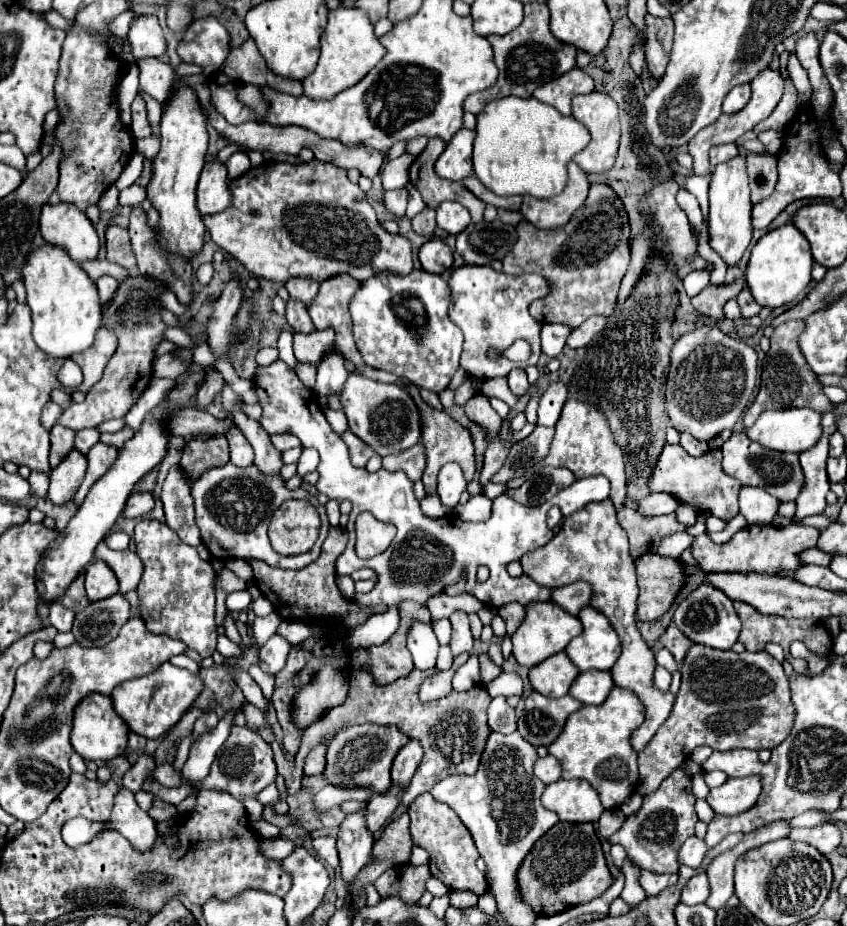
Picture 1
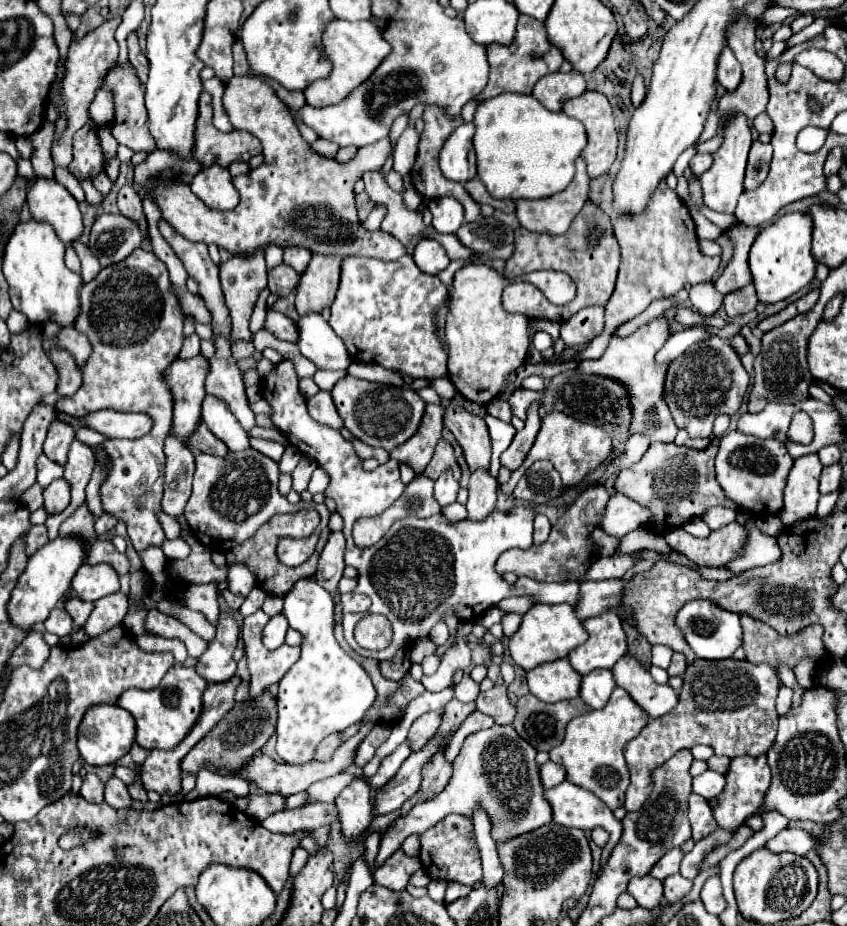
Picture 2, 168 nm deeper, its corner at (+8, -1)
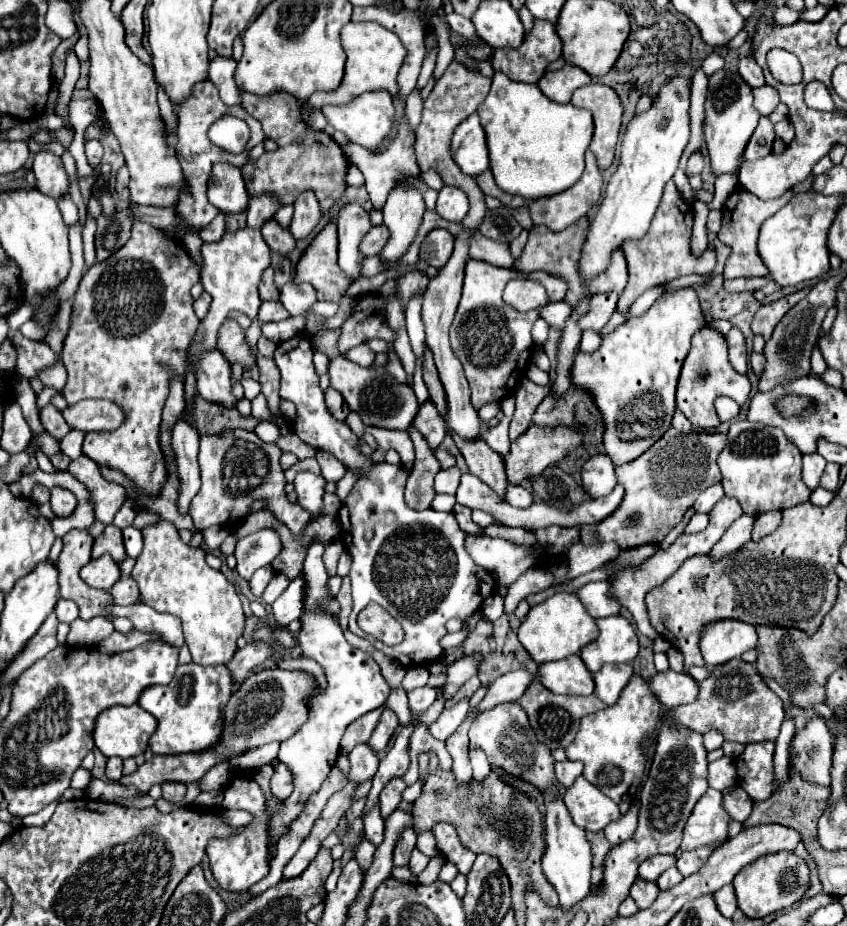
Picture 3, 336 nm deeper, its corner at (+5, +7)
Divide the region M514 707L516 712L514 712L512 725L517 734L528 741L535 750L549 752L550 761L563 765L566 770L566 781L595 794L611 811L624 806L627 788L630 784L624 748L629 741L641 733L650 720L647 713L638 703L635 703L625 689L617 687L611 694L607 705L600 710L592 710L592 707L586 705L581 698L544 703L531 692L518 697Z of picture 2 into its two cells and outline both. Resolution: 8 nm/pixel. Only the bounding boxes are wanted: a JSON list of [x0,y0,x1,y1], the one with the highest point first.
[[549,687,650,811],[512,692,592,752]]

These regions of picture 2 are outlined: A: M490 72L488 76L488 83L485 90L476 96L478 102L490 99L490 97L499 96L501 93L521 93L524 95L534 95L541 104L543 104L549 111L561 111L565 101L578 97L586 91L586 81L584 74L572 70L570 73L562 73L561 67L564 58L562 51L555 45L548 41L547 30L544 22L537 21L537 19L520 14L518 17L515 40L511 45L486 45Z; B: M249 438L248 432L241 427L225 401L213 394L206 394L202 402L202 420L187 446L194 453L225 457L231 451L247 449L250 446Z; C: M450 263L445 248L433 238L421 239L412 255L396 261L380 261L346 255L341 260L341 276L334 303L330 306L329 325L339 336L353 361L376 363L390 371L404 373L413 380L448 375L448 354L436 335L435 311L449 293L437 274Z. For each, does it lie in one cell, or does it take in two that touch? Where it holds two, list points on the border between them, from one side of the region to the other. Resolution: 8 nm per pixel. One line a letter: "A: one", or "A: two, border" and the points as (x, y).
A: two, border (559, 72), (555, 71), (545, 74), (533, 86), (532, 93)
B: two, border (202, 419), (206, 426), (230, 451)
C: two, border (412, 255), (414, 263), (421, 270), (436, 276)

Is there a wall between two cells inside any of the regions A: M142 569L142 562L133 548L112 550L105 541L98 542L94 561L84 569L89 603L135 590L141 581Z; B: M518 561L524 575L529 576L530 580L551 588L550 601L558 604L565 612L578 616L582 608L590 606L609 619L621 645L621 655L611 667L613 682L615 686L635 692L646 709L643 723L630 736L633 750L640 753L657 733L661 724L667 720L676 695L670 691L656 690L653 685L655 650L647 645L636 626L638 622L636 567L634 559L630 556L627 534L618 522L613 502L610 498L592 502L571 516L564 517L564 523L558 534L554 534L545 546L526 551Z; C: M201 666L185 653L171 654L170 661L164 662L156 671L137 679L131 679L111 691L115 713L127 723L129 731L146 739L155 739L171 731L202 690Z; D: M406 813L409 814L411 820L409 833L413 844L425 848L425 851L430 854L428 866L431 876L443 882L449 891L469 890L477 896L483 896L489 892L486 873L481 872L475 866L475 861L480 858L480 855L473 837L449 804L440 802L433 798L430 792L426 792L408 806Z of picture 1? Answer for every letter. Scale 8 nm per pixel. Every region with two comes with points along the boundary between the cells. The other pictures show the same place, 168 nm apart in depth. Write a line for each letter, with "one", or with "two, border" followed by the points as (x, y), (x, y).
A: two, border (94, 559), (102, 560), (114, 573), (119, 592)
B: two, border (551, 588), (572, 581), (582, 580), (589, 585), (591, 591), (589, 605)
C: two, border (169, 663), (183, 668), (197, 673)
D: one

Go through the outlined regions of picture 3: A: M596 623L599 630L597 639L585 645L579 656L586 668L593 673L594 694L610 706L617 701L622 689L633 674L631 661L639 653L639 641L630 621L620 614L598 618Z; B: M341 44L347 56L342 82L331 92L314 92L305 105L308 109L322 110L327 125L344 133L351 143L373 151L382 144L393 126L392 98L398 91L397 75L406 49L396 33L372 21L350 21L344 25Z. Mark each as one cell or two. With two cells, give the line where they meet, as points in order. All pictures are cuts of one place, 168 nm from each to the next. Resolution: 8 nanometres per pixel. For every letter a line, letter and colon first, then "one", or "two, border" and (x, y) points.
A: two, border (630, 664), (628, 662), (605, 663), (593, 673)
B: two, border (392, 96), (384, 88), (367, 90), (354, 96), (347, 103), (326, 104), (320, 109)

